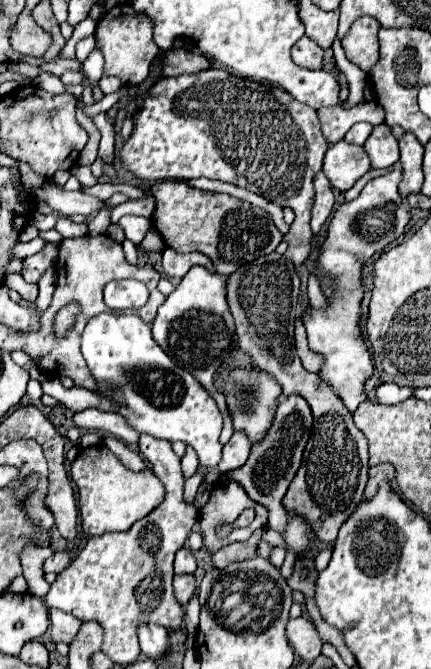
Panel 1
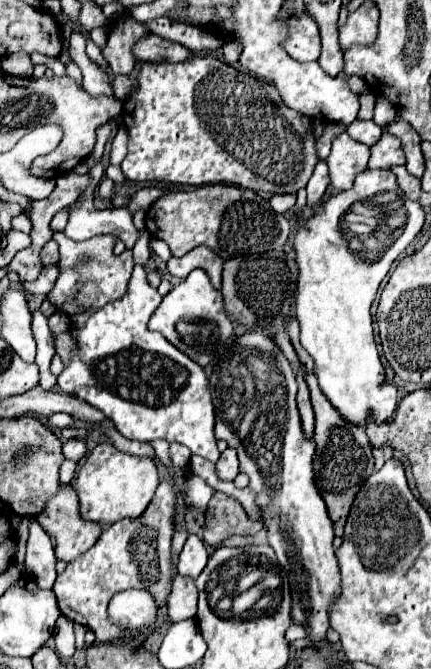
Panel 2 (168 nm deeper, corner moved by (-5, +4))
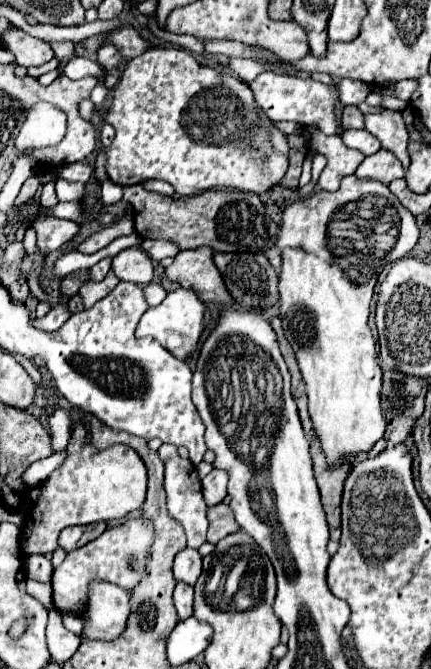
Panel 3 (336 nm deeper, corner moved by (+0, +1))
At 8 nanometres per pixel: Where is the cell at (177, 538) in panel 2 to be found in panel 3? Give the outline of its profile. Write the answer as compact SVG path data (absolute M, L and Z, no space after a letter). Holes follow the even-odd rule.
M90 583L88 613L84 615L84 635L88 639L112 641L126 629L130 615L130 591L112 583Z

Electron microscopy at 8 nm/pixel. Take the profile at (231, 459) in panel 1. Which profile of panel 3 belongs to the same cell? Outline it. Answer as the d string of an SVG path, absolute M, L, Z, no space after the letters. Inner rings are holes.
M212 469L204 479L202 479L202 495L206 499L206 505L218 505L226 497L226 485L228 485L228 475L222 469Z

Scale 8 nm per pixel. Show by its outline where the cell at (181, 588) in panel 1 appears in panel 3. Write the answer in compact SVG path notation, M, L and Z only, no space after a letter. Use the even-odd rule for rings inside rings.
M176 583L176 587L174 587L174 607L176 607L180 621L184 621L192 615L192 597L194 597L194 591L192 591L190 585Z

